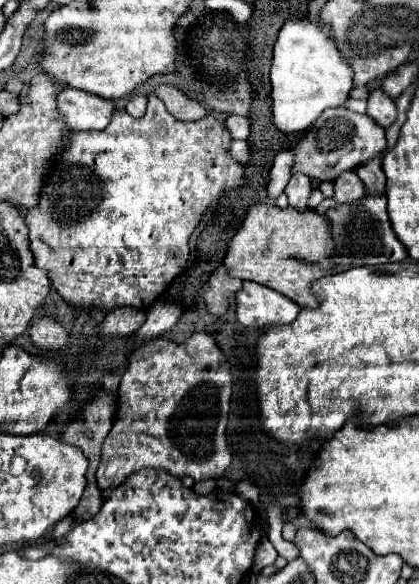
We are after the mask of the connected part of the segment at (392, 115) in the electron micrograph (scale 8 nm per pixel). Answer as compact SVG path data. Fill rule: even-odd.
M375 89L367 99L367 115L387 129L397 119L397 107L381 89Z

